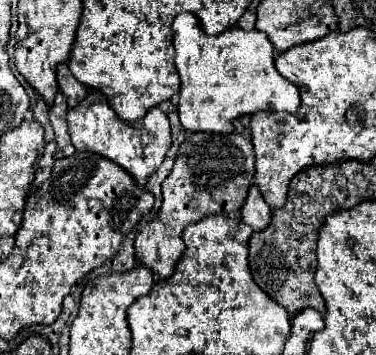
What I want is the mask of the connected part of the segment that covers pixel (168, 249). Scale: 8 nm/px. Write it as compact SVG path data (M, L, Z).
M250 117L234 121L236 131L230 135L218 133L188 133L178 149L178 157L170 175L162 183L162 207L158 215L136 235L134 255L150 269L158 281L170 279L174 263L184 253L182 231L186 225L200 221L206 215L228 215L240 211L246 201L254 177L254 149L250 143Z

